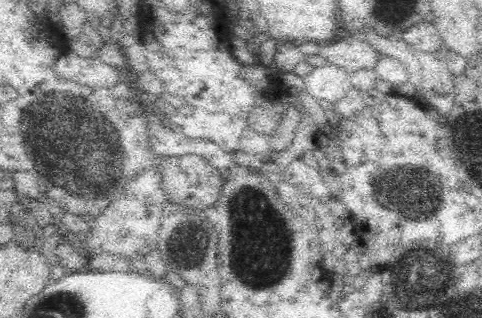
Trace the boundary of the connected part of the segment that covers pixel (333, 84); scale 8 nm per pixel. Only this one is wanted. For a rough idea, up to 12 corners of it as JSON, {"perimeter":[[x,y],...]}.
{"perimeter":[[334,65],[314,67],[301,82],[308,95],[334,103],[348,75]]}

